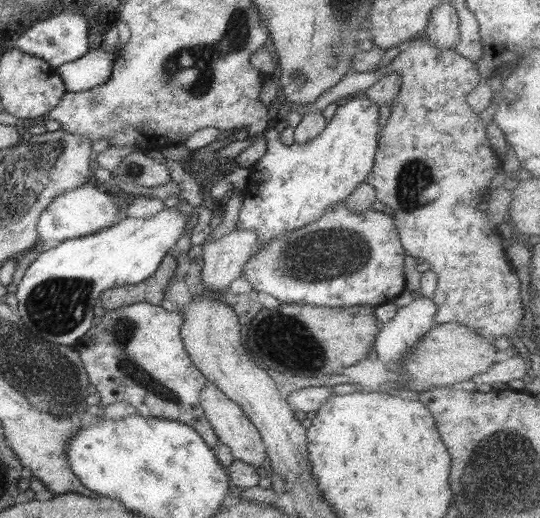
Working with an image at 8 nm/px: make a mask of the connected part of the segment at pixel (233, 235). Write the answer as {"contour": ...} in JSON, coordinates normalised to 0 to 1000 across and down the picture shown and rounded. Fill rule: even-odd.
{"contour":[[[467,442],[428,444],[409,461],[376,469],[372,550],[381,566],[413,564],[431,539],[448,533],[450,514],[474,488],[474,454]]]}

